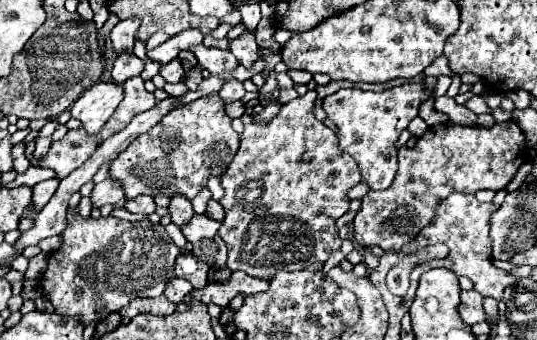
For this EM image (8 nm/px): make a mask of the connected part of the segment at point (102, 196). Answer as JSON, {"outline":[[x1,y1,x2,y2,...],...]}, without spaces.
{"outline":[[106,178,104,182,94,186,94,190,90,194,90,200,92,200,92,208,102,208,106,204,116,206,116,204,120,204,124,200,124,190,120,188,118,182]]}

